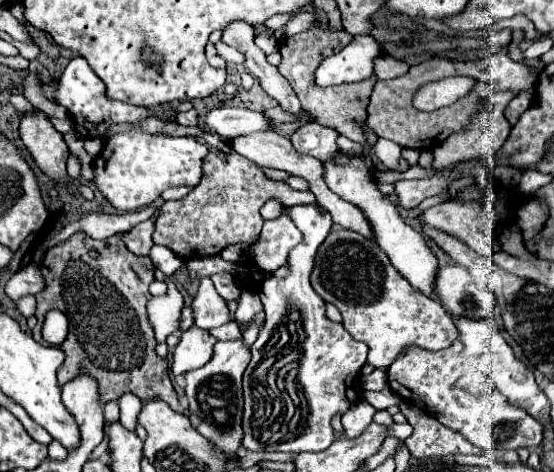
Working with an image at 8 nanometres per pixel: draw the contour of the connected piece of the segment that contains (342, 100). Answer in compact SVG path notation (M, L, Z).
M310 29L310 31L298 33L298 35L286 37L286 39L280 41L282 61L280 61L280 65L278 65L278 71L288 79L288 83L292 85L292 89L296 91L296 95L298 95L298 99L300 99L300 103L302 103L302 111L304 111L312 121L316 121L316 123L320 123L320 125L324 125L324 127L332 127L332 129L336 129L340 135L346 135L346 137L352 139L352 141L364 141L364 139L362 139L364 133L362 133L362 125L360 125L360 123L362 123L364 117L366 117L366 105L368 105L368 97L370 97L370 93L372 93L372 87L374 87L376 77L366 79L366 81L362 81L362 83L350 83L350 85L346 83L346 85L336 85L336 87L326 87L326 89L322 89L322 87L318 87L318 85L314 83L314 71L316 71L316 67L320 65L320 61L326 59L326 57L330 57L330 55L334 55L334 53L338 53L338 51L342 49L342 45L346 45L348 41L350 41L350 35L348 35L346 31L332 33L332 31L328 31L328 29Z

